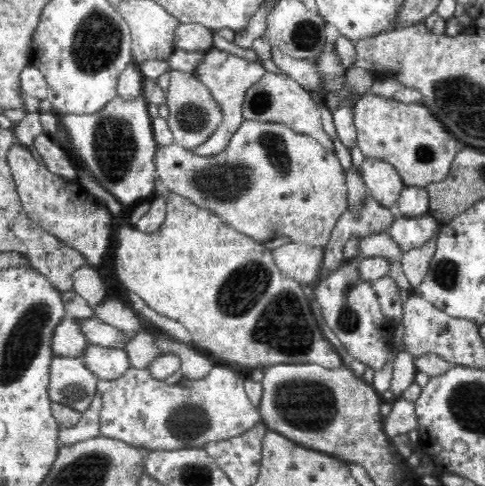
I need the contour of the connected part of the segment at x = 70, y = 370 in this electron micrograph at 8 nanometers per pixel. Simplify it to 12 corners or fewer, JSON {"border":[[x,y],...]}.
{"border":[[54,356],[48,394],[82,414],[98,378],[82,357]]}

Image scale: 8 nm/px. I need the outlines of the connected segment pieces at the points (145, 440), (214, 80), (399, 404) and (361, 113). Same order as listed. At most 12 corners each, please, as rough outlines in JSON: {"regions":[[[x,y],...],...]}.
{"regions":[[[224,364],[173,385],[130,367],[102,394],[100,435],[204,447],[262,423]],[[214,46],[194,76],[222,111],[218,128],[190,152],[221,153],[245,120],[258,62]],[[396,397],[383,418],[384,435],[394,436],[418,428],[415,403]],[[367,91],[352,106],[364,158],[406,186],[444,181],[465,144],[423,104]]]}

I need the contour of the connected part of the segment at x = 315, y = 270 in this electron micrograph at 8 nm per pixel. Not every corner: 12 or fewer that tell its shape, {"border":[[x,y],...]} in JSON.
{"border":[[289,242],[271,250],[278,269],[300,284],[322,275],[322,246]]}

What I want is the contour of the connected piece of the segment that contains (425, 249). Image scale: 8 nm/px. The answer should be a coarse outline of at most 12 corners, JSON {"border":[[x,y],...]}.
{"border":[[437,236],[403,252],[402,270],[418,288],[436,252]]}

